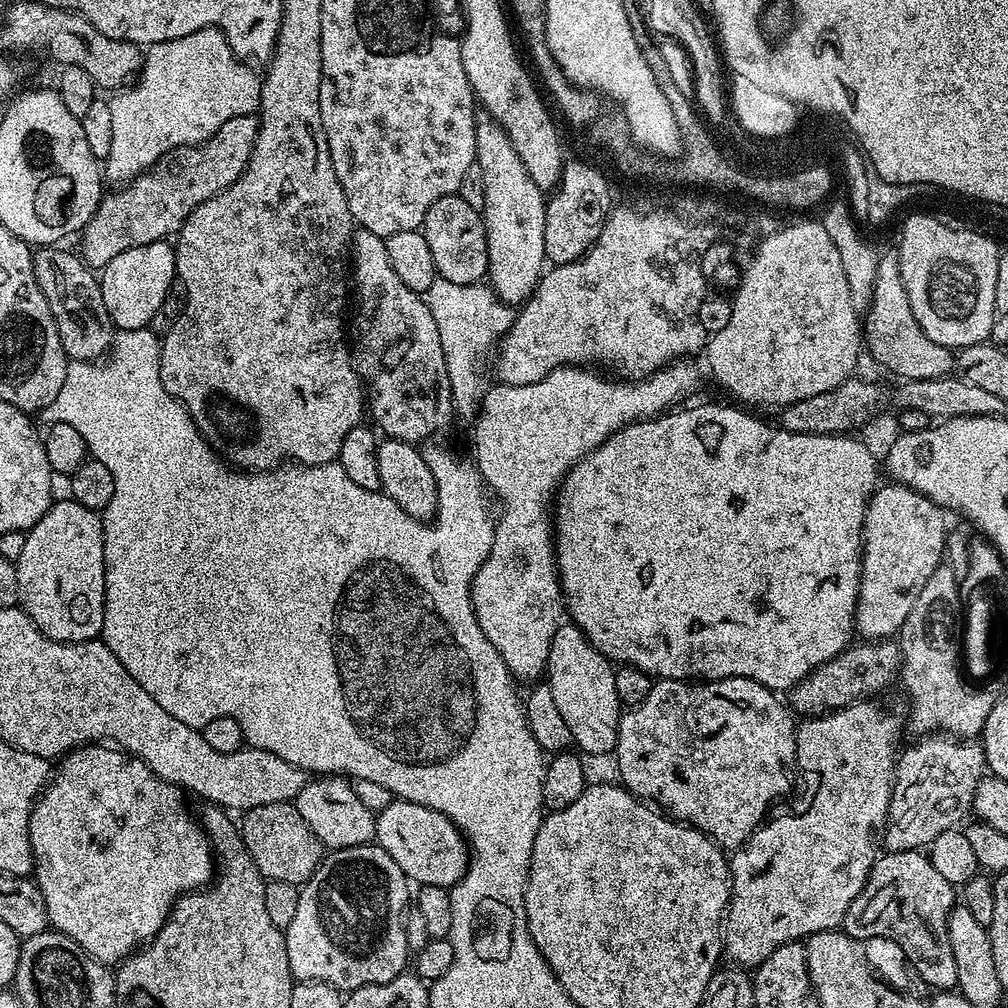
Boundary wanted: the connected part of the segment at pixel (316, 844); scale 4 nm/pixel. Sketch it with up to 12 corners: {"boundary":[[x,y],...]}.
{"boundary":[[295,803],[243,813],[265,881],[302,886],[326,855]]}

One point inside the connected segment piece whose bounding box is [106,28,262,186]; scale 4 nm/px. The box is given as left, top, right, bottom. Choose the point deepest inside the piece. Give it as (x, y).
(189, 87)

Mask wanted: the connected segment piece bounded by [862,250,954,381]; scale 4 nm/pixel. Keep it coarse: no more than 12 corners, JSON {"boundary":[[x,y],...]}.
{"boundary":[[895,250],[880,257],[862,340],[901,381],[953,371],[910,310]]}

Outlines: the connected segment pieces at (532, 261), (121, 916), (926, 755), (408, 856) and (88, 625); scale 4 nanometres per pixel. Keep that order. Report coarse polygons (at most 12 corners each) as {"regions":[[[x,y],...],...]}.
{"regions":[[[476,113],[487,283],[523,305],[546,268],[545,189]],[[73,748],[28,823],[49,925],[99,964],[212,883],[185,793]],[[928,734],[899,753],[882,829],[927,849],[971,813],[984,745]],[[393,799],[375,843],[417,885],[451,889],[470,849],[438,810]],[[57,499],[15,560],[18,604],[63,644],[104,631],[104,521]]]}

